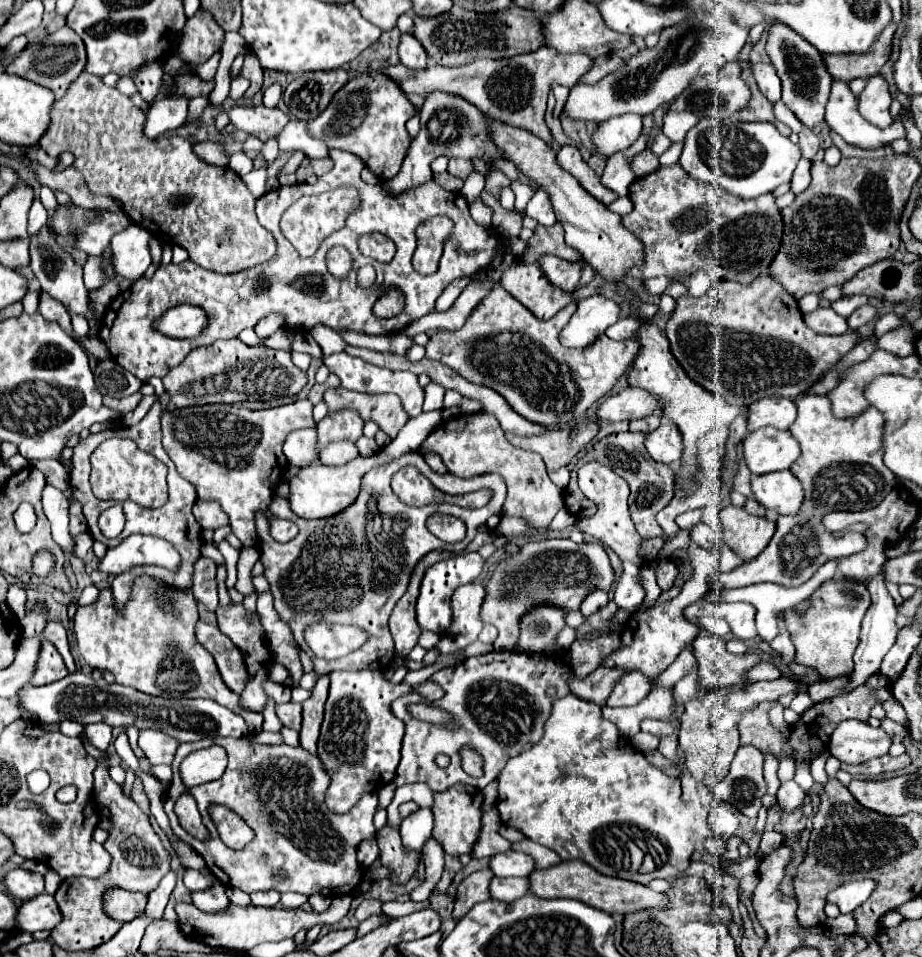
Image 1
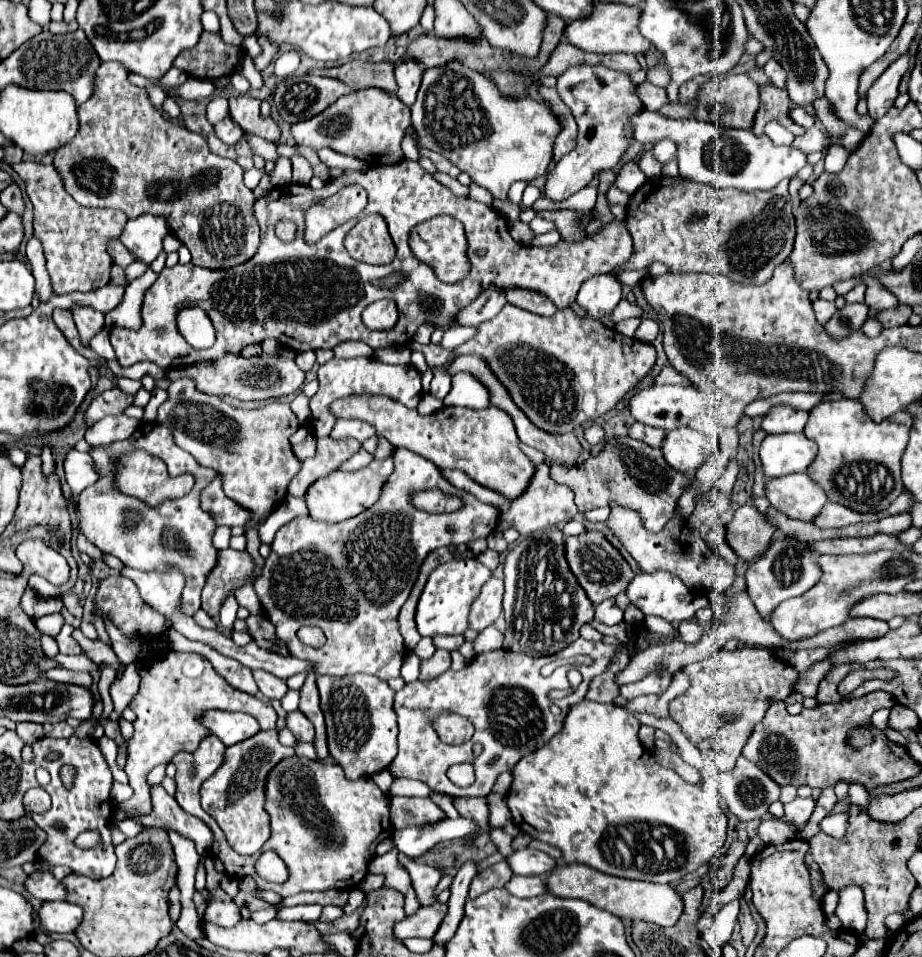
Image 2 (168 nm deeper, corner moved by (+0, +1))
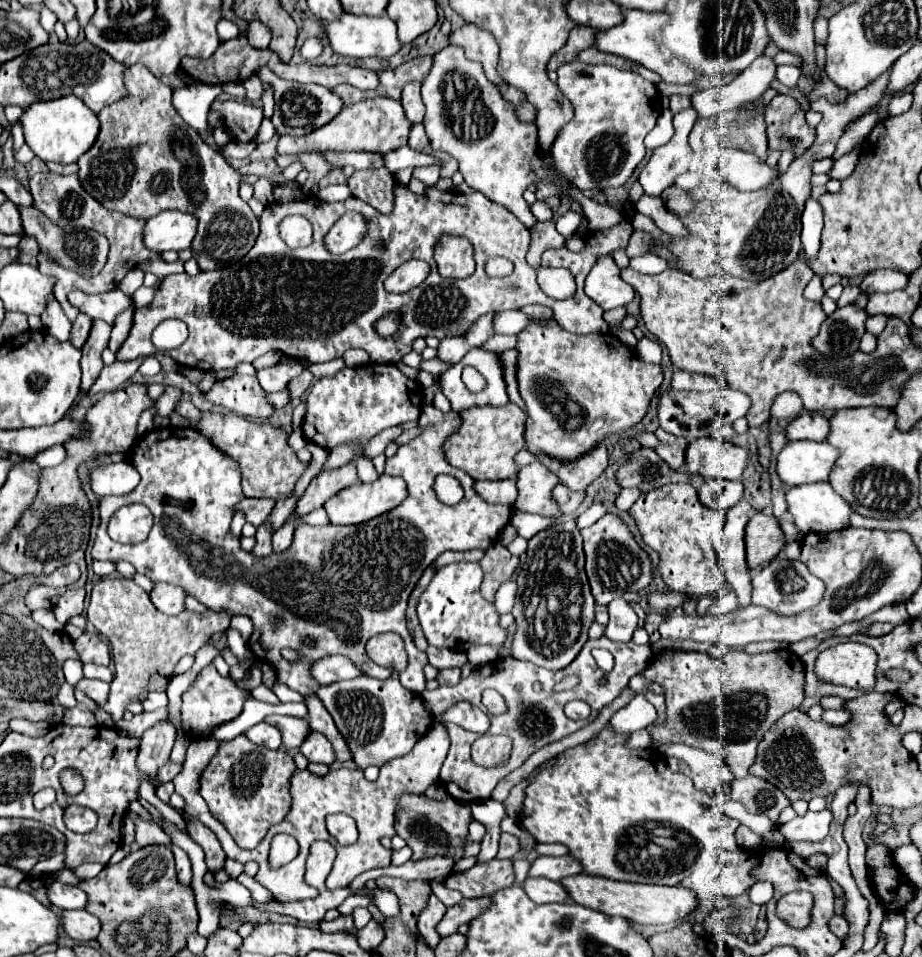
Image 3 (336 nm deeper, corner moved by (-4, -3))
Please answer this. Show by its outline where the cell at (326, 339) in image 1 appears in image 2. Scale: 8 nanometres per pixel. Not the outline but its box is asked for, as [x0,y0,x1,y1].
[334,341,373,358]

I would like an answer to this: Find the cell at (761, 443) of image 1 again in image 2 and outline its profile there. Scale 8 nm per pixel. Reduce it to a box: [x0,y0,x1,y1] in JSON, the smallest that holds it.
[759,433,817,479]

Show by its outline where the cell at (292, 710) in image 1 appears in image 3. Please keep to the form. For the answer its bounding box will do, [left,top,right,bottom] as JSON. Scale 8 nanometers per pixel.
[299,731,335,765]

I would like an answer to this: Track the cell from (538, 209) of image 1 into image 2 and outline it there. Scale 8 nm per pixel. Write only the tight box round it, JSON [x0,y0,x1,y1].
[545,65,643,203]

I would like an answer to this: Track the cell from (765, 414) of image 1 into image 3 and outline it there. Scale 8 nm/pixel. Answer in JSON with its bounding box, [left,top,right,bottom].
[785,411,829,441]

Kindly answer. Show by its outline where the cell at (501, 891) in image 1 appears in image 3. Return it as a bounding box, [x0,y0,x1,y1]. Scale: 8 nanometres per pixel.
[523,877,571,903]

